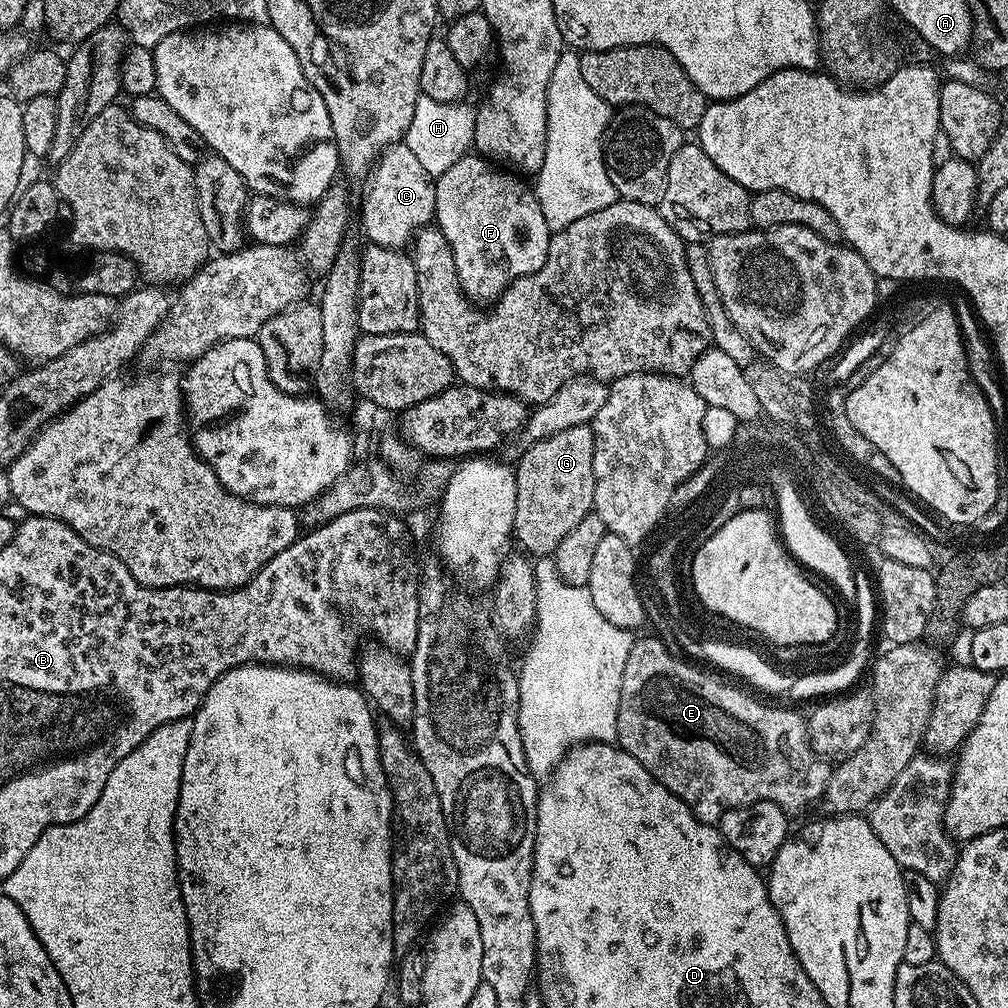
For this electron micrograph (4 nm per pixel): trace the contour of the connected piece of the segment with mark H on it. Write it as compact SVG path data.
M422 94L414 106L414 118L410 118L410 126L402 142L418 157L422 170L426 170L428 176L437 178L473 147L475 118L476 108L468 102L434 102L434 98Z

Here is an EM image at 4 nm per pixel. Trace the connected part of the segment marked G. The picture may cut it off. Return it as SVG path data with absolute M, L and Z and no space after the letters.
M591 424L570 426L570 430L558 430L558 434L550 434L538 442L528 444L521 454L520 461L514 464L514 506L515 543L521 544L523 551L532 558L548 558L570 530L593 511L594 502L594 434Z

